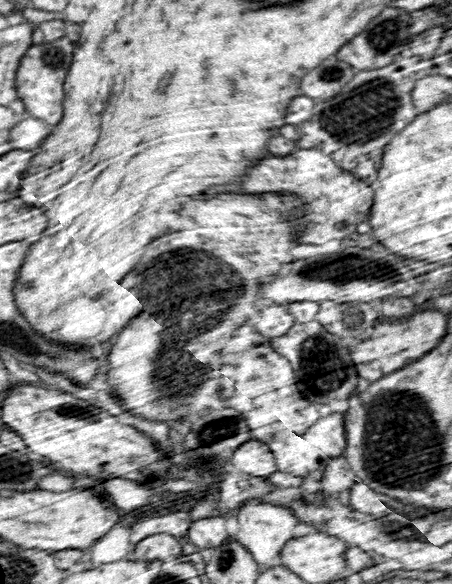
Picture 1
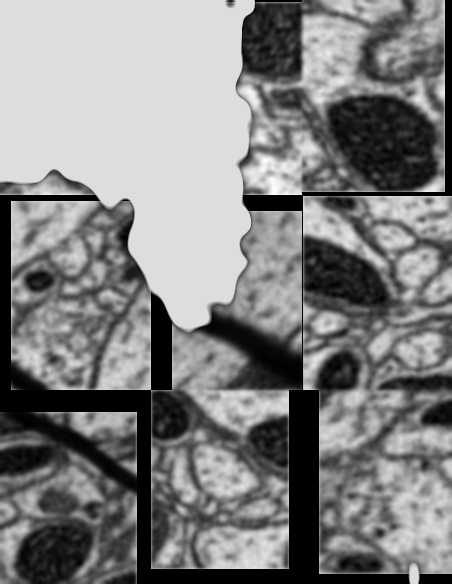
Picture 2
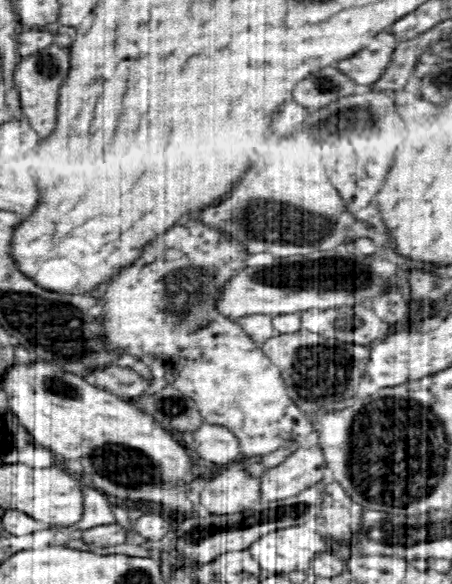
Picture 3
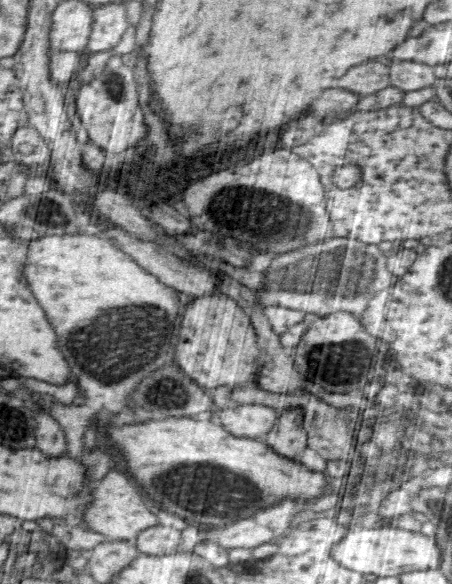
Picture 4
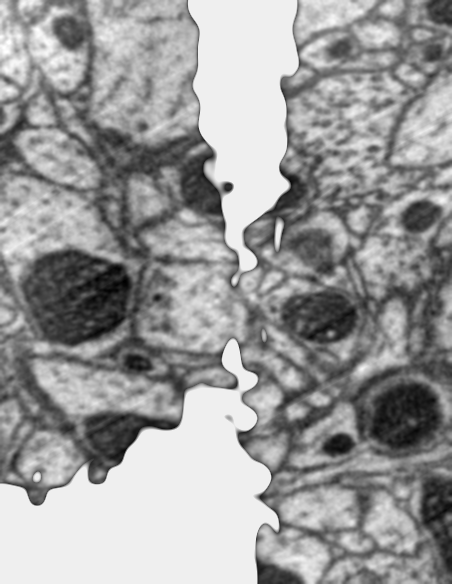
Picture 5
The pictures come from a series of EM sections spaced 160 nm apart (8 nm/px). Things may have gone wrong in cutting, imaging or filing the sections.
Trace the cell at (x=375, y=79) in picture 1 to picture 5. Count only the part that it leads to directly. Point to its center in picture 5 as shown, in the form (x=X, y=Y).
(x=347, y=120)

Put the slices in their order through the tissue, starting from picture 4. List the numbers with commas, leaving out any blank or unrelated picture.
4, 5, 2, 3, 1

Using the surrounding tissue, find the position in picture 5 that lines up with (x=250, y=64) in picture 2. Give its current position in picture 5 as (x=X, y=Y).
(x=361, y=445)

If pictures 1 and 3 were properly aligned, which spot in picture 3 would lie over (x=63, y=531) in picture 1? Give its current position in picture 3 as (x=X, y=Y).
(x=18, y=501)

